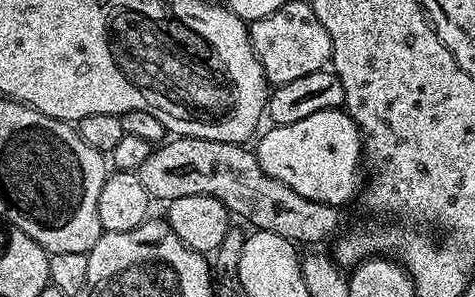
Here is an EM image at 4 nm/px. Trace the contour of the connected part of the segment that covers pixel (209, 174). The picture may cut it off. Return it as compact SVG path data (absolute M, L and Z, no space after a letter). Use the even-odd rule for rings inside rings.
M175 136L170 140L156 145L149 160L145 160L137 171L141 184L145 184L145 192L152 199L159 201L160 198L160 203L166 204L185 196L213 196L221 200L236 219L244 218L252 222L250 225L254 229L277 232L277 236L285 236L296 244L323 242L326 238L334 239L340 233L340 207L309 200L293 192L289 184L273 180L273 176L264 172L256 160L254 149L238 142L204 138Z

